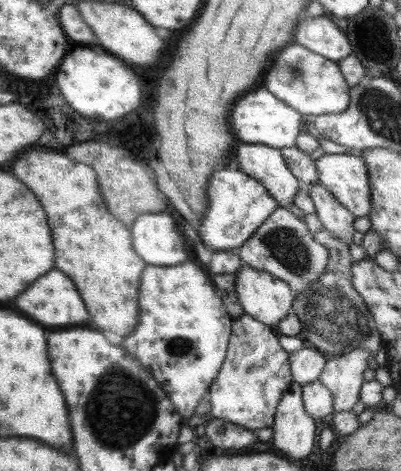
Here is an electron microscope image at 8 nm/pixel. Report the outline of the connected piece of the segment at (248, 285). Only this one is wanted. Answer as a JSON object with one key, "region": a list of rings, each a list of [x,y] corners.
{"region":[[[243,263],[234,275],[237,300],[244,314],[274,329],[292,312],[295,296],[285,282]]]}

